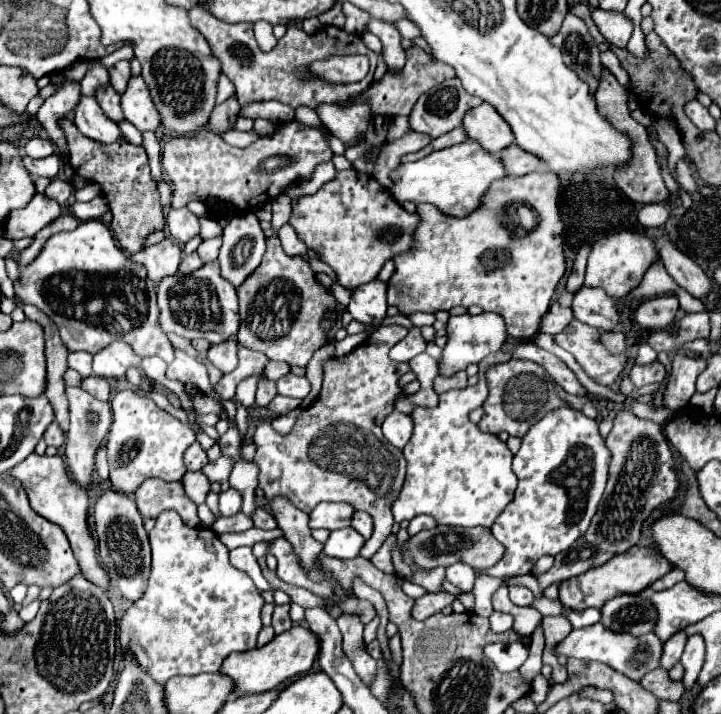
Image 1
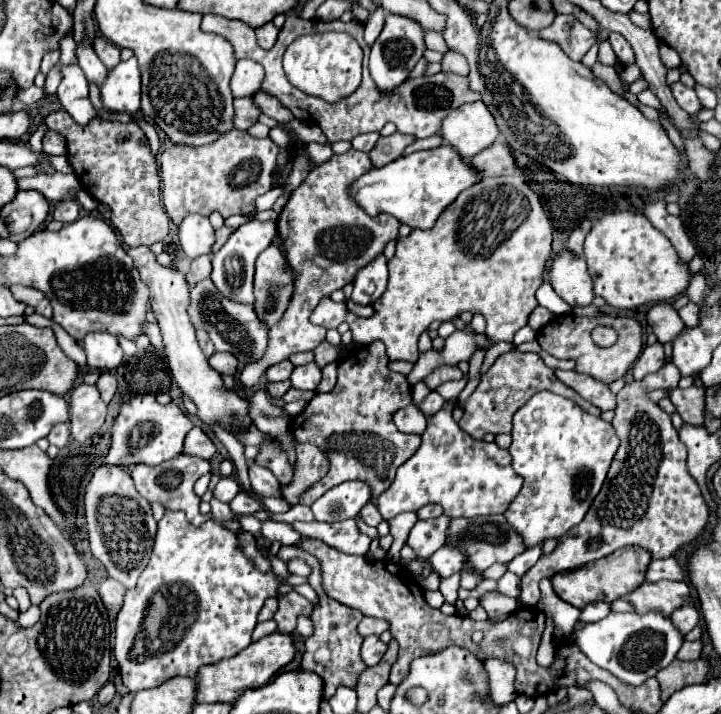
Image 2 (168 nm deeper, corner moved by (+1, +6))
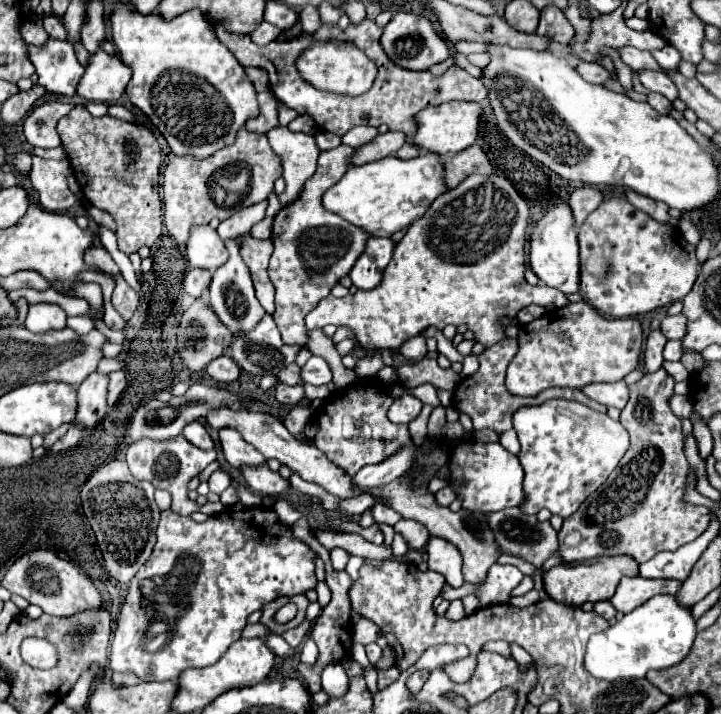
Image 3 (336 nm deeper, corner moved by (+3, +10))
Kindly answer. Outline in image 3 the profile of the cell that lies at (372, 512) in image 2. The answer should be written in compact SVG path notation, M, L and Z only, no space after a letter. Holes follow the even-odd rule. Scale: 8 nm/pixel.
M378 504L372 510L374 510L374 520L376 522L384 522L384 524L390 524L390 526L394 526L402 518L398 512L394 512L392 508L388 508L384 504Z

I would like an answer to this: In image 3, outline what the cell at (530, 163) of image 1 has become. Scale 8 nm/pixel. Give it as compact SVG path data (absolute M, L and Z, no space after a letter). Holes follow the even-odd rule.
M478 144L466 148L464 152L444 158L444 176L446 176L448 190L458 186L470 174L490 176L492 172L494 172L494 168Z

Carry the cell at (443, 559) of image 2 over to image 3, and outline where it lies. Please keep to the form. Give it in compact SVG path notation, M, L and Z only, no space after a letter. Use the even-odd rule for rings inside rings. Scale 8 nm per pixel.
M430 536L426 544L426 554L428 554L428 568L434 572L440 572L446 576L446 582L452 588L462 586L462 556L458 548L446 540L440 540L436 536Z

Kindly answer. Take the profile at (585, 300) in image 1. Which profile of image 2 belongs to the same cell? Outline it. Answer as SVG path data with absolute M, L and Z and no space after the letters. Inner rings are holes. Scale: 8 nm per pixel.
M562 250L552 260L550 284L558 292L558 296L572 308L590 306L594 300L592 278L588 276L584 258L578 258L568 250Z

